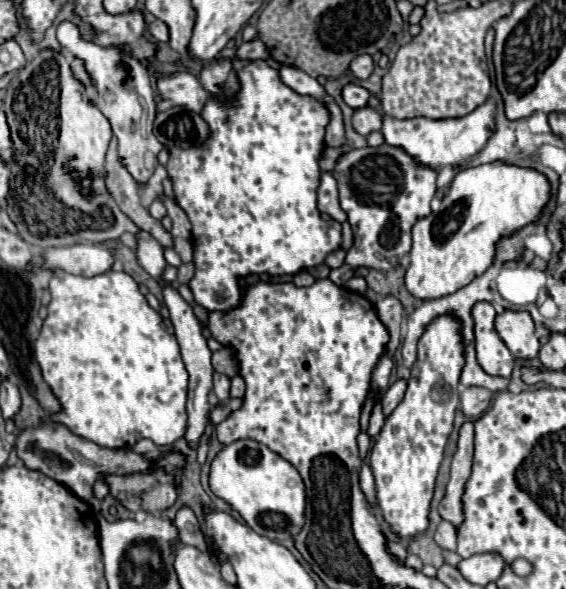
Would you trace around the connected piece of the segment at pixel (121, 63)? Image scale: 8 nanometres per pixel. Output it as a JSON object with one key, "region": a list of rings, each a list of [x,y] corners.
{"region":[[[62,22],[58,26],[58,40],[70,56],[84,60],[90,74],[90,86],[86,88],[88,98],[94,106],[108,118],[114,136],[118,138],[118,152],[122,164],[132,174],[138,184],[146,184],[158,166],[158,152],[164,148],[152,134],[152,122],[156,116],[154,92],[150,86],[150,74],[146,66],[132,56],[122,54],[118,48],[102,48],[94,42],[80,40],[80,32],[72,22]]]}

